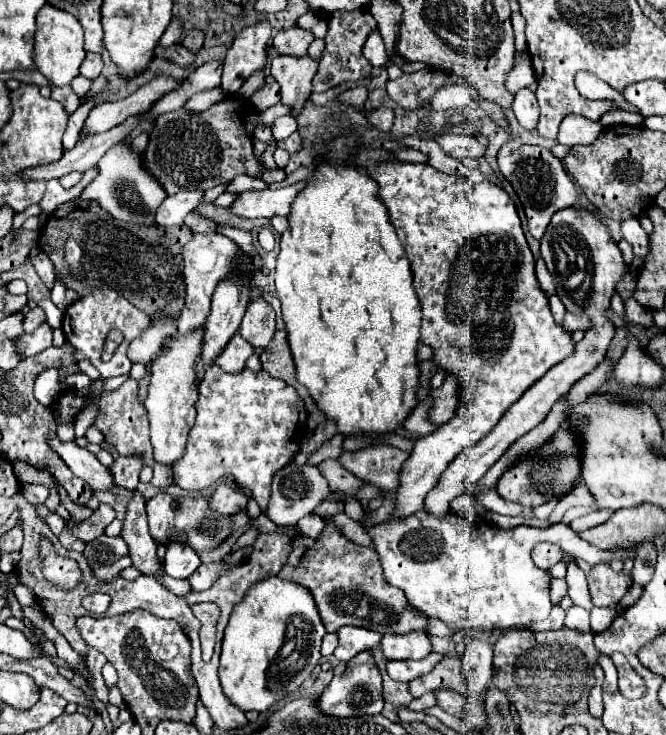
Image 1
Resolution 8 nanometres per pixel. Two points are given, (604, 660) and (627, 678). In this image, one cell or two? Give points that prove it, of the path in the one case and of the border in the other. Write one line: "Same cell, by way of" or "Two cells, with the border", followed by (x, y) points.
Two cells, with the border (610, 656), (618, 671), (619, 692)

